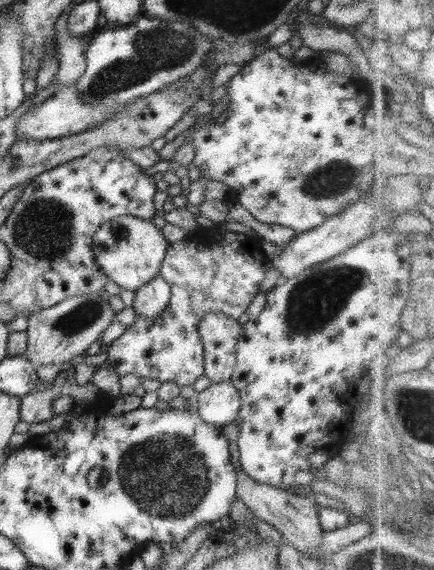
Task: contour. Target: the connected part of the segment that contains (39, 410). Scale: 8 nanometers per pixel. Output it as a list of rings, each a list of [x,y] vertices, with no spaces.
[[[53,371],[58,373],[55,381],[41,392],[27,393],[20,396],[19,418],[23,422],[45,422],[53,416],[51,412],[52,402],[61,396],[60,390],[67,380],[66,371]]]

